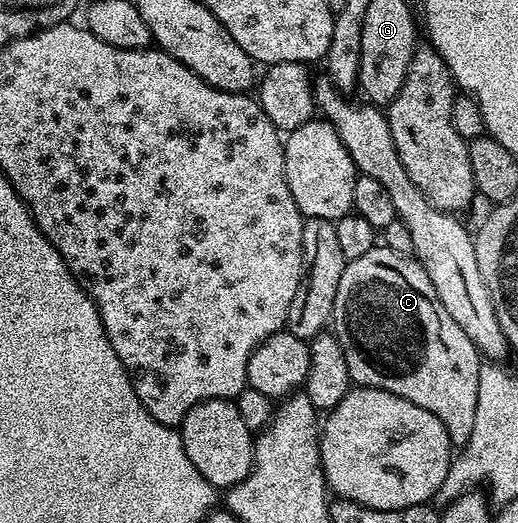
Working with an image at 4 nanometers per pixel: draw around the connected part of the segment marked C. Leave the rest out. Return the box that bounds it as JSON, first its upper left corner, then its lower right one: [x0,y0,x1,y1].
[331,243,481,446]

